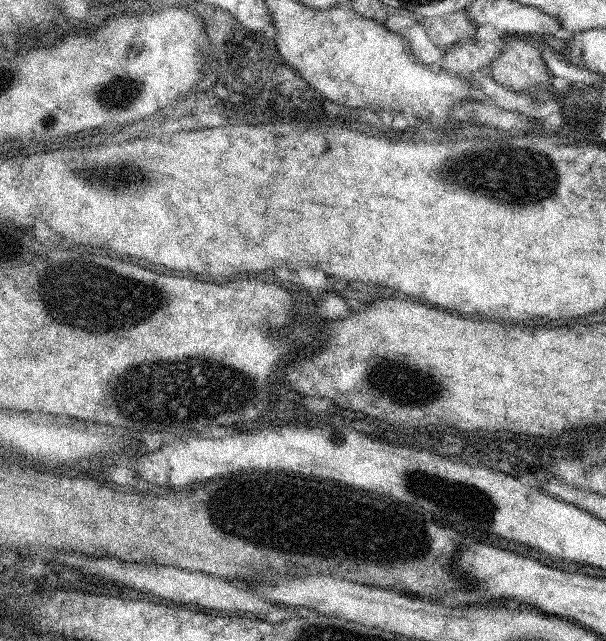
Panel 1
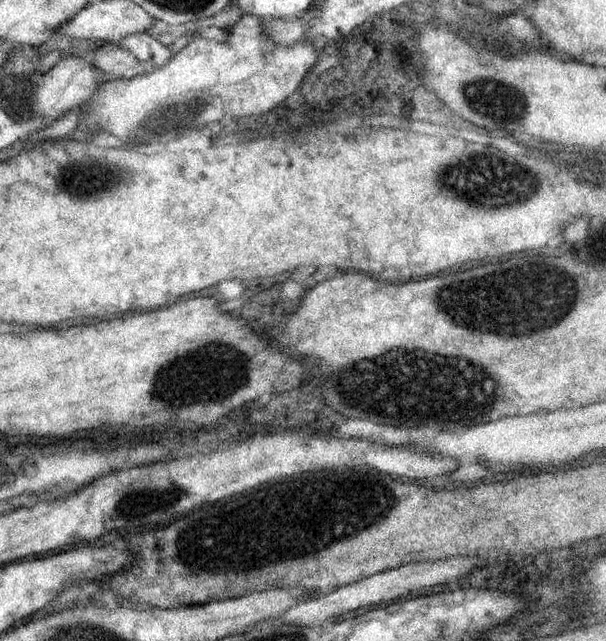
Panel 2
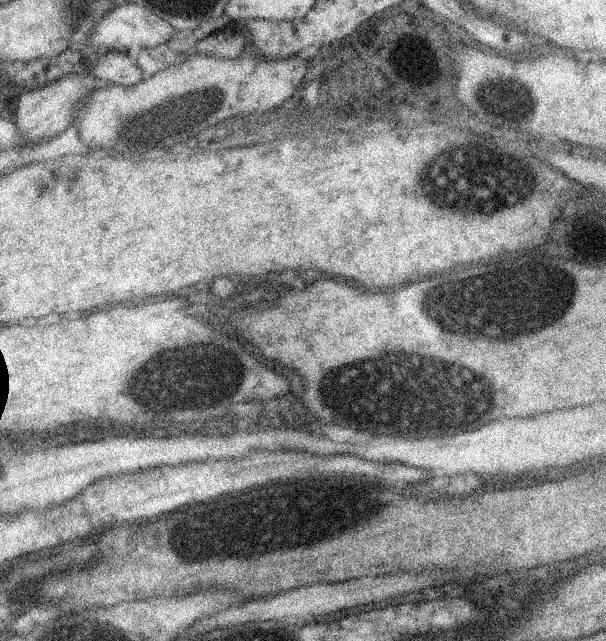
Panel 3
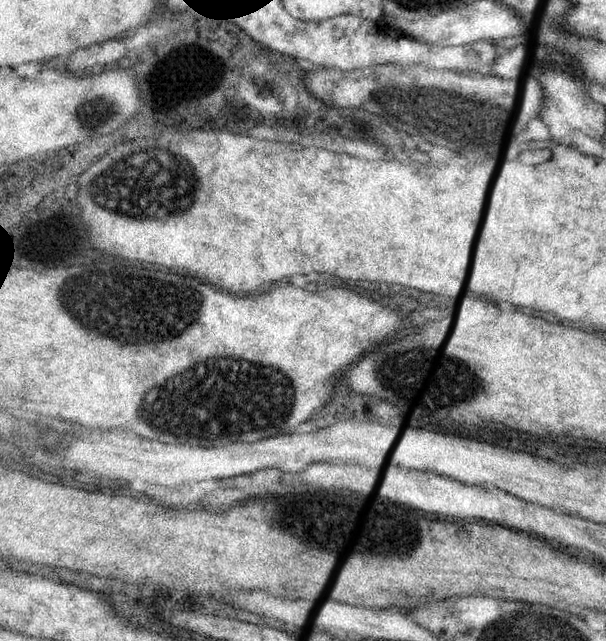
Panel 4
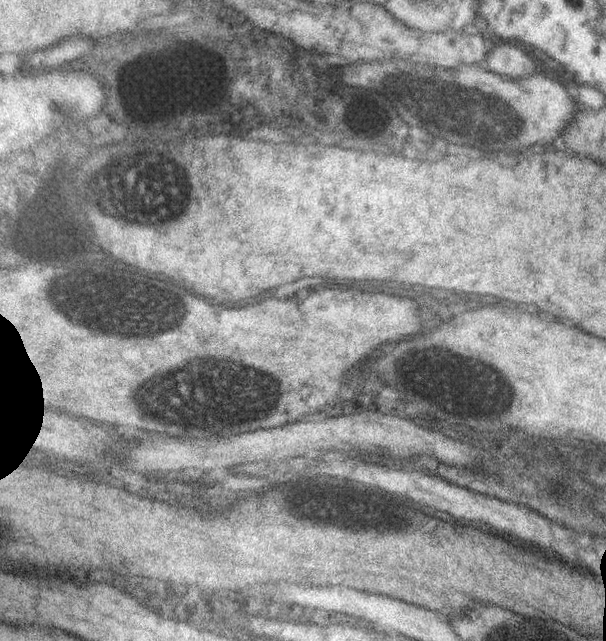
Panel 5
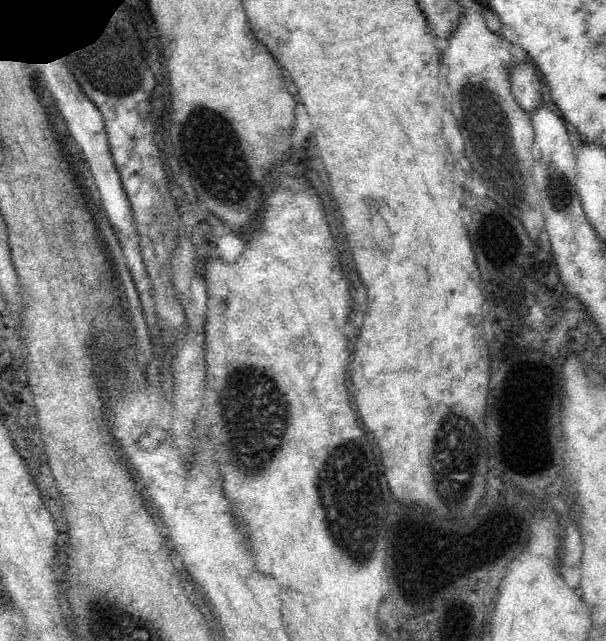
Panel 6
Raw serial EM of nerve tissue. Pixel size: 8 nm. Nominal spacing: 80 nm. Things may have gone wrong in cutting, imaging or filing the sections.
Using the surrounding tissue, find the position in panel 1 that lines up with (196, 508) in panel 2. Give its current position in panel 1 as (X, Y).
(412, 504)

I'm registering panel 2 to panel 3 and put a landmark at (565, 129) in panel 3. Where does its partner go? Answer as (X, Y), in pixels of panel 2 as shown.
(567, 135)

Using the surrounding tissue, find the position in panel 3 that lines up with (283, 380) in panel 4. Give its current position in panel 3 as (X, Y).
(331, 380)

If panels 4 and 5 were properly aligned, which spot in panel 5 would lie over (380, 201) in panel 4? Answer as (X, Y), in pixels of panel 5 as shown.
(374, 194)

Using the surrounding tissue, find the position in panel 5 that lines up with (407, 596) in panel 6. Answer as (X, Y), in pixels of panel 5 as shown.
(29, 247)

